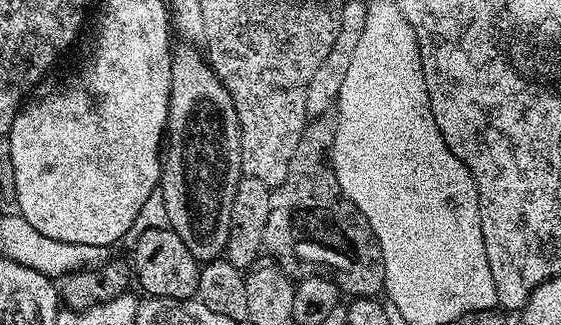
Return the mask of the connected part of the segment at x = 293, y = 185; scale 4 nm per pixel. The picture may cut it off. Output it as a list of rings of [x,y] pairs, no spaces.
[[[325,114],[322,116],[315,116],[309,124],[304,127],[304,133],[300,139],[298,150],[294,154],[294,158],[290,162],[290,170],[286,174],[286,182],[282,182],[277,188],[272,189],[272,197],[270,198],[270,218],[266,222],[266,234],[264,235],[264,248],[267,251],[272,251],[271,259],[275,261],[280,269],[286,275],[293,278],[303,278],[306,276],[322,276],[325,275],[336,281],[336,285],[340,287],[341,293],[347,294],[349,297],[359,298],[362,296],[370,296],[373,298],[379,297],[384,292],[384,259],[382,258],[382,250],[380,243],[377,242],[376,237],[372,234],[372,227],[365,216],[356,209],[355,205],[351,203],[344,196],[343,190],[338,184],[338,178],[332,170],[332,165],[326,159],[326,154],[331,153],[332,143],[336,137],[336,117],[332,114]]]

